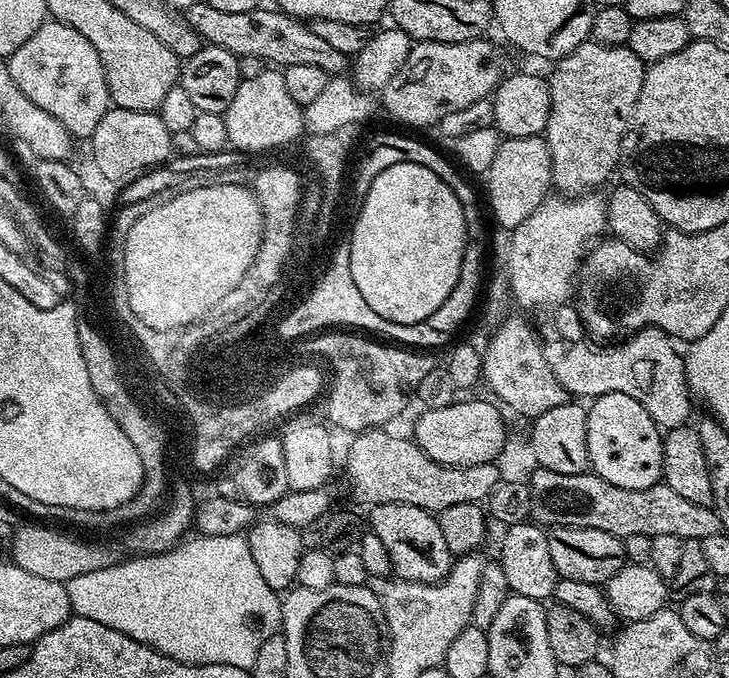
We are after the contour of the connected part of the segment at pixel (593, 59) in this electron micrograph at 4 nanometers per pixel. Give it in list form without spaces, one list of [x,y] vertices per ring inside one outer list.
[[[595,42],[579,44],[569,56],[564,57],[563,60],[559,61],[559,63],[553,67],[556,69],[553,70],[552,76],[550,75],[550,118],[548,119],[548,124],[544,127],[542,135],[550,146],[552,187],[557,193],[563,194],[568,198],[582,196],[591,193],[593,190],[599,189],[596,187],[598,187],[599,184],[606,183],[607,180],[611,178],[612,172],[614,176],[620,162],[620,154],[624,146],[624,137],[627,136],[630,131],[632,115],[636,109],[636,103],[638,102],[638,94],[642,94],[642,82],[644,81],[645,67],[644,61],[640,60],[638,54],[631,52],[627,46],[615,48],[614,46],[602,46]]]

